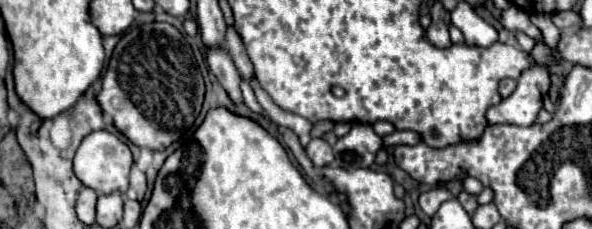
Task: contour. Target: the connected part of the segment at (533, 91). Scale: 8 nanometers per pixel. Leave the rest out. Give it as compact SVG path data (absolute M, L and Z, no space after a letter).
M532 65L522 71L518 77L516 91L502 99L500 105L488 109L488 125L494 123L510 123L528 127L536 121L538 111L542 109L542 89L550 87L550 77L546 67Z

